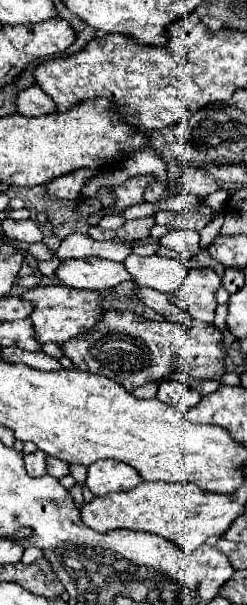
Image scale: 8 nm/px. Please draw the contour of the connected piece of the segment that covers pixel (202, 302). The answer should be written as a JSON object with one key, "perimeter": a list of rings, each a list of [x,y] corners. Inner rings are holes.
{"perimeter":[[[198,267],[198,269],[190,269],[184,285],[178,291],[166,295],[170,303],[188,311],[194,319],[212,325],[214,309],[216,309],[214,295],[218,287],[220,287],[220,275],[216,275],[212,269]]]}

